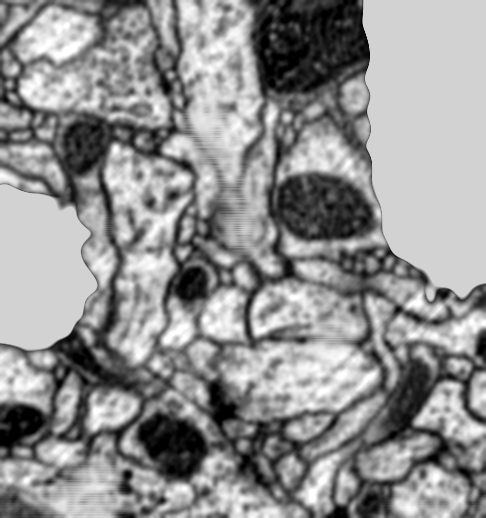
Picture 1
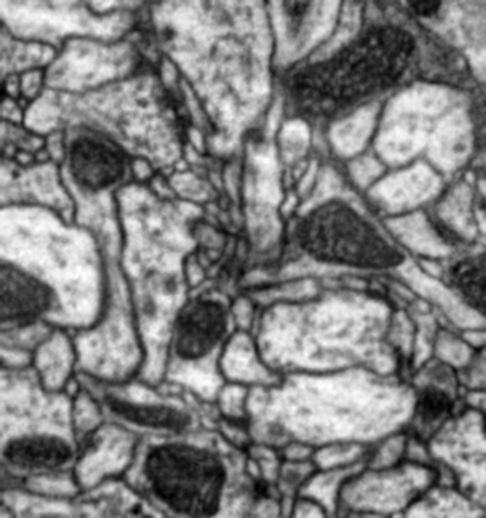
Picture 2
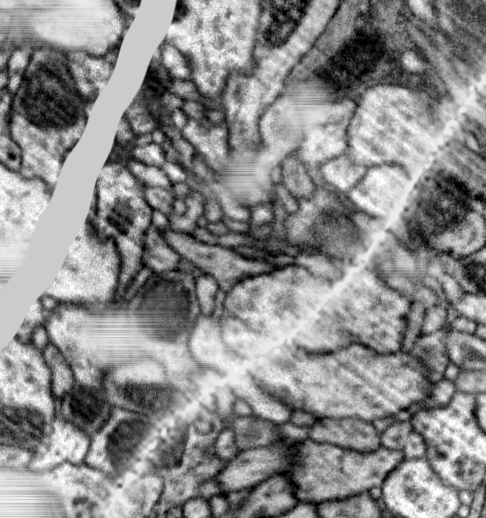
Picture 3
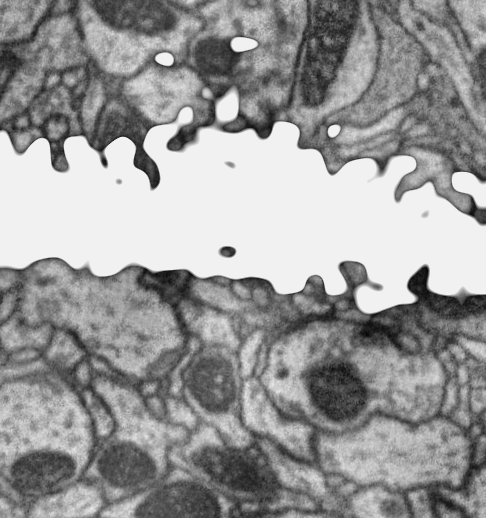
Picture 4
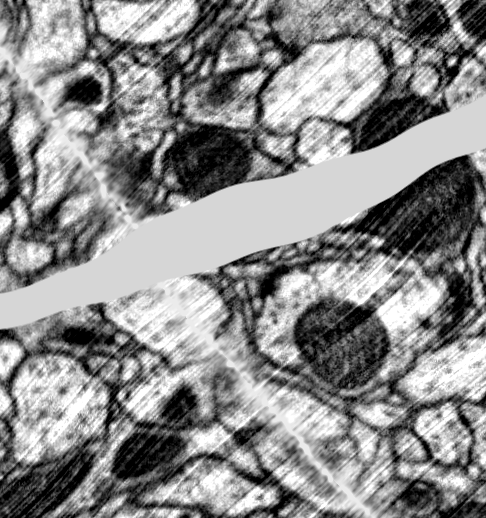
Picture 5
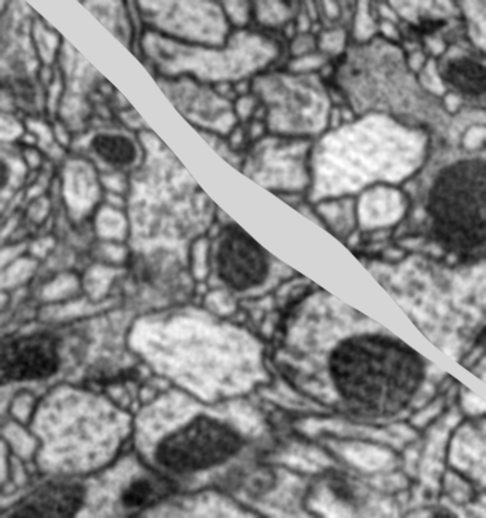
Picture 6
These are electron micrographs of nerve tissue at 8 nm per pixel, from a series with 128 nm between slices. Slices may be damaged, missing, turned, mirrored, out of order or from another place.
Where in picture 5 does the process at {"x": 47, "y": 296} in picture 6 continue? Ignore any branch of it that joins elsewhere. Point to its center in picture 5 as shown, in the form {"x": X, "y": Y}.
{"x": 79, "y": 206}

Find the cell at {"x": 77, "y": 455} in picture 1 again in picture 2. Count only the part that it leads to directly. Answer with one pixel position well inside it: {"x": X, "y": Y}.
{"x": 62, "y": 484}

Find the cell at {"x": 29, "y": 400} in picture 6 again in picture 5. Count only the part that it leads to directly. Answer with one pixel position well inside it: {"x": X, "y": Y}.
{"x": 3, "y": 354}

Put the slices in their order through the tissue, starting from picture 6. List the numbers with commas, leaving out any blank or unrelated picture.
6, 5, 4, 3, 2, 1

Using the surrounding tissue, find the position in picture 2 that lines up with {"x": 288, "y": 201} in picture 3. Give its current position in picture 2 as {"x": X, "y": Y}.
{"x": 298, "y": 211}

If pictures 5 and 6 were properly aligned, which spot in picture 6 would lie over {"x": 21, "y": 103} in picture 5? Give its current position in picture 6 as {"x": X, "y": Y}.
{"x": 48, "y": 162}

